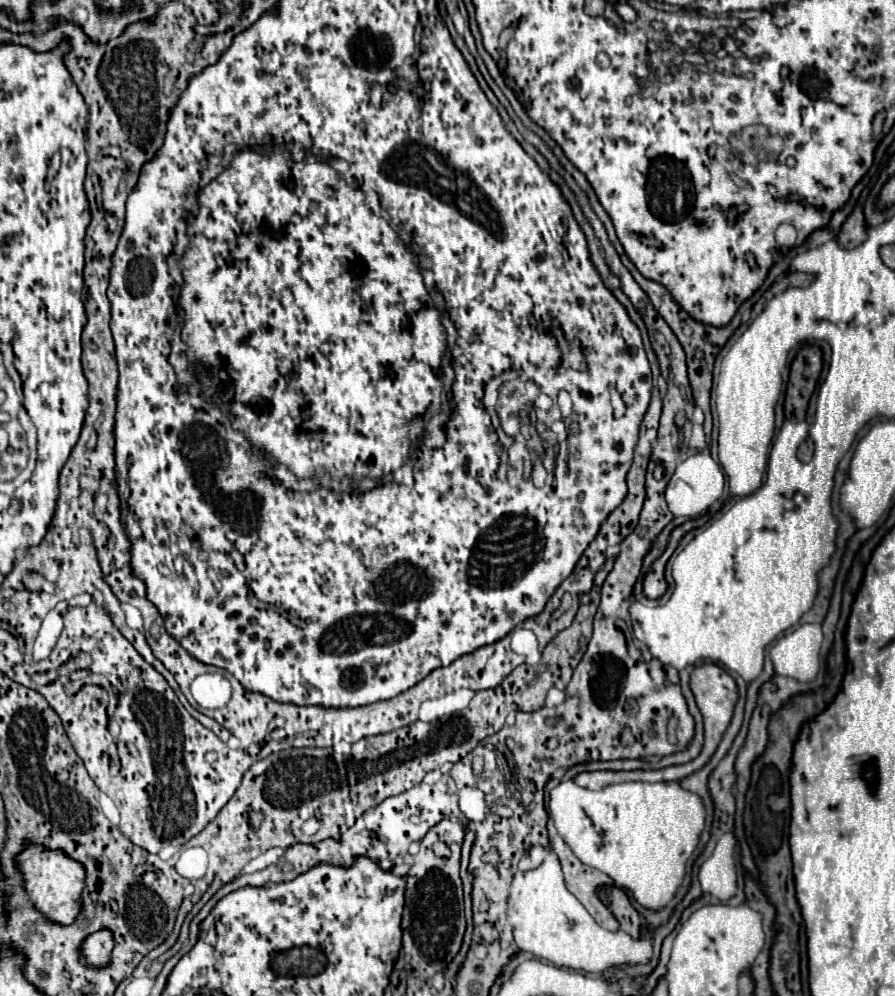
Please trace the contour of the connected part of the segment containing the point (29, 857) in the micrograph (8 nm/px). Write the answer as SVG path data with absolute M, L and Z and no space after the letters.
M28 843L26 849L16 855L14 861L18 861L18 871L22 873L24 889L28 893L30 903L40 913L46 913L50 921L58 921L62 925L74 923L80 911L82 891L86 881L84 865L66 855L62 849L48 849L44 845L34 845L34 843Z

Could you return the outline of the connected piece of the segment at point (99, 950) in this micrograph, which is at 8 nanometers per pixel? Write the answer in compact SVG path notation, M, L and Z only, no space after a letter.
M98 931L96 935L90 935L82 945L82 953L84 953L84 959L88 965L104 967L104 963L108 963L110 953L112 953L110 931Z

